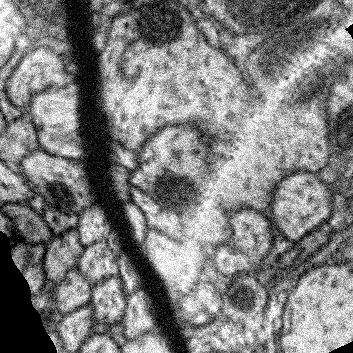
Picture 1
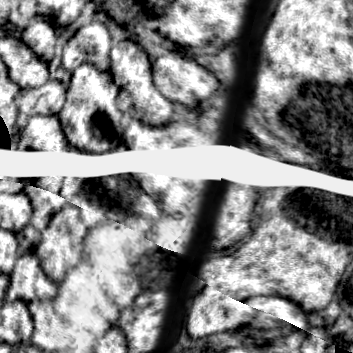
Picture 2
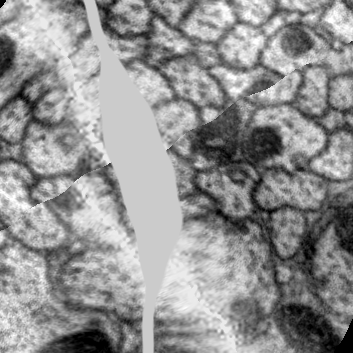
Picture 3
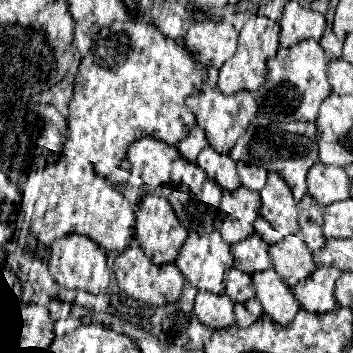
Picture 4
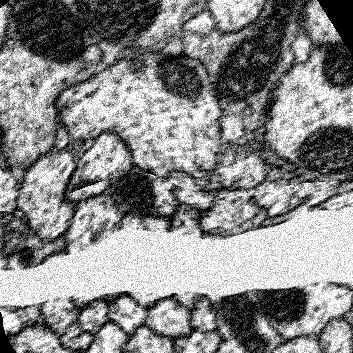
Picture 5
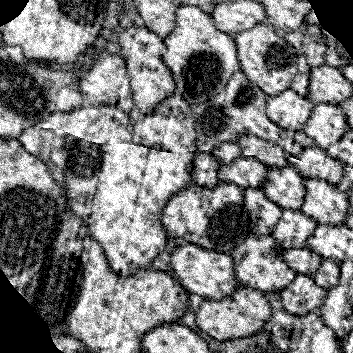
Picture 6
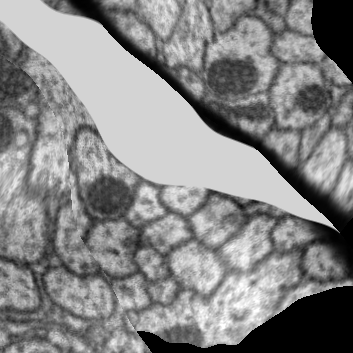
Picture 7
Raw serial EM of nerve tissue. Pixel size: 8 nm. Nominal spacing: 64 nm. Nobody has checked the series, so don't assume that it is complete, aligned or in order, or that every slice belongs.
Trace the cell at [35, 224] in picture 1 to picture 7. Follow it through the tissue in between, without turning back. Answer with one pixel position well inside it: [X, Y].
[344, 114]

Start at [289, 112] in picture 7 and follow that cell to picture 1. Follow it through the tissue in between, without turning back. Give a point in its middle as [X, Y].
[65, 188]

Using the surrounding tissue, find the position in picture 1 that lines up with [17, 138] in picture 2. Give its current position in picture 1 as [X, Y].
[32, 183]

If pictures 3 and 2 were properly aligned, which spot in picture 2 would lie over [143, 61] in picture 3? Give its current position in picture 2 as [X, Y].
[56, 301]

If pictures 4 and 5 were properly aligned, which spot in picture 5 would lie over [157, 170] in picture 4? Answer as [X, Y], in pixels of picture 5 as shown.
[103, 168]

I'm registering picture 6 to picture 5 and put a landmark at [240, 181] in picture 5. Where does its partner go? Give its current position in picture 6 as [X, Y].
[122, 79]

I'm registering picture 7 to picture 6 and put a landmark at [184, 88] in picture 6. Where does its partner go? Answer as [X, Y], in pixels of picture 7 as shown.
[209, 76]

